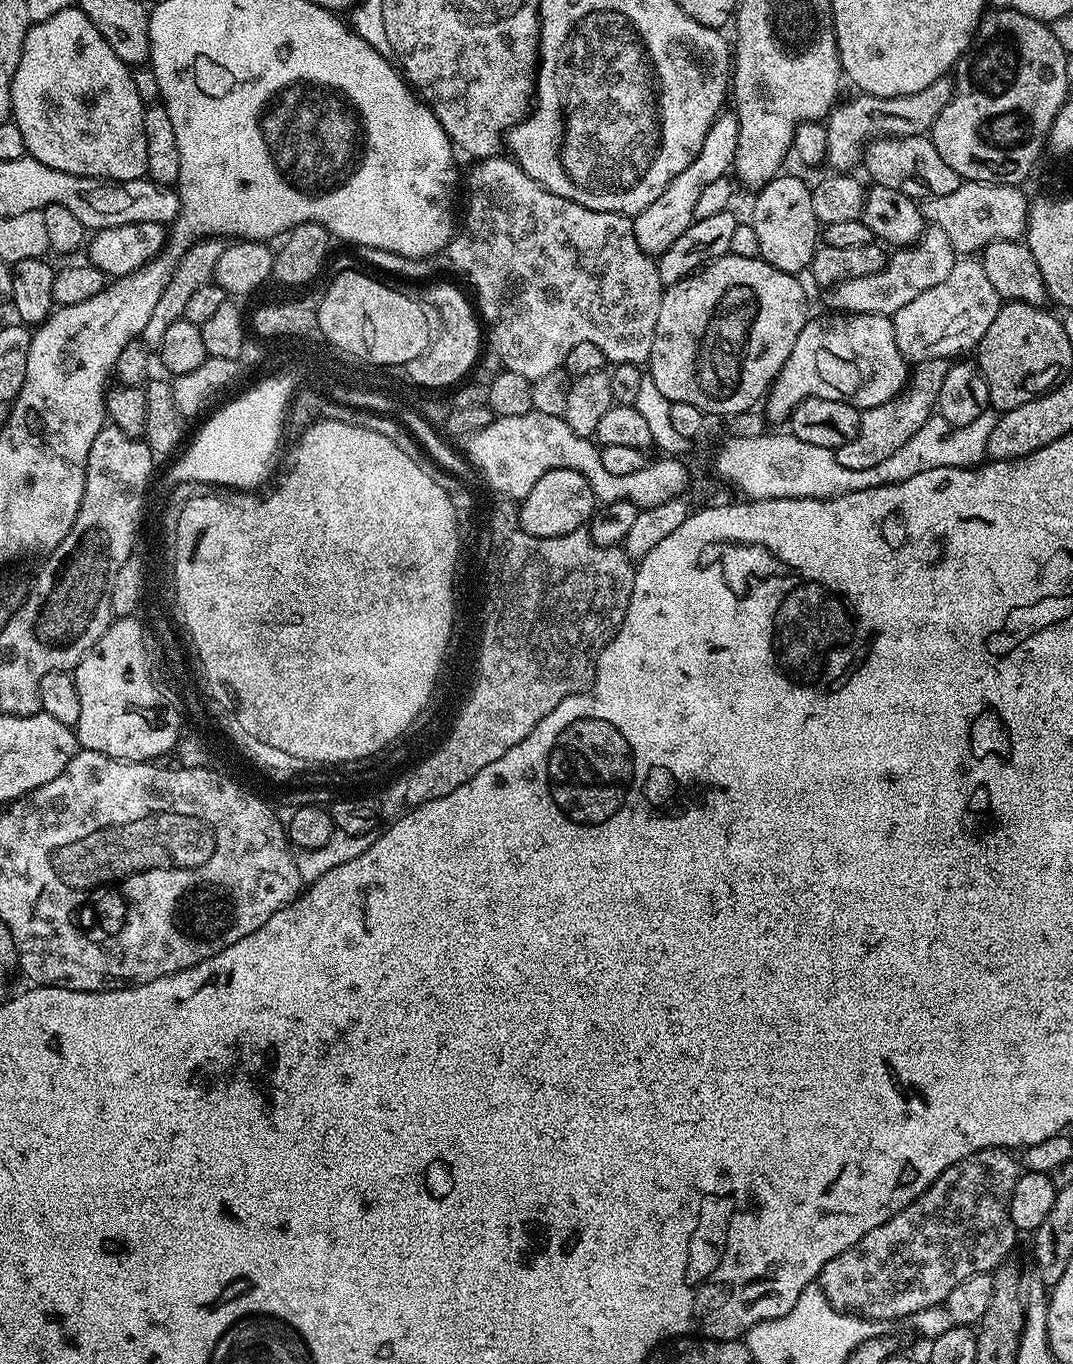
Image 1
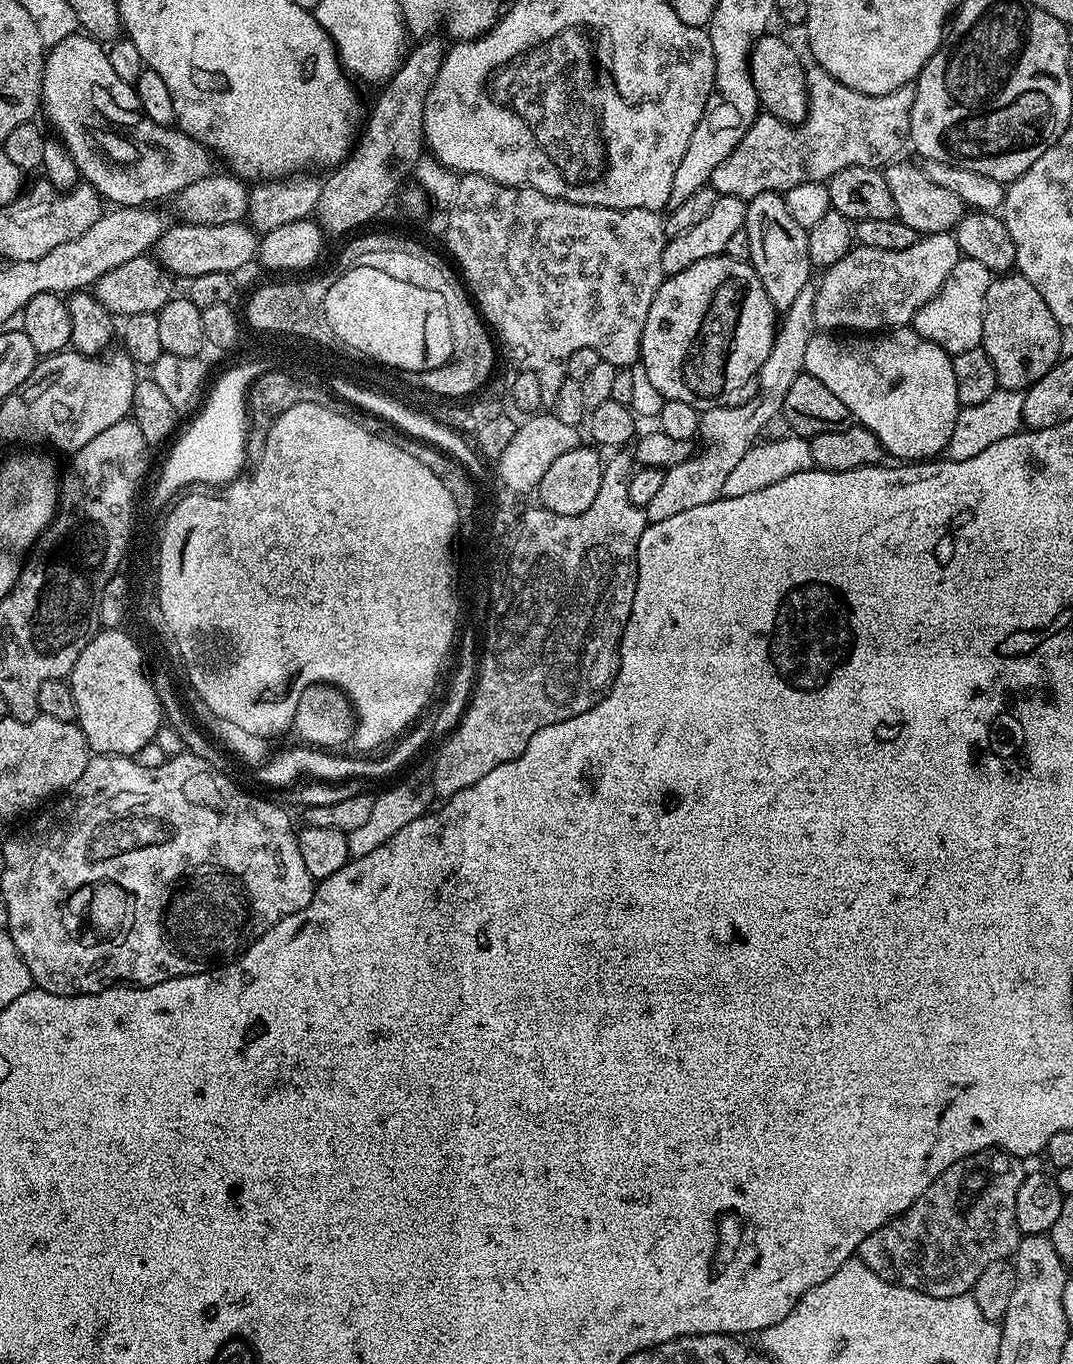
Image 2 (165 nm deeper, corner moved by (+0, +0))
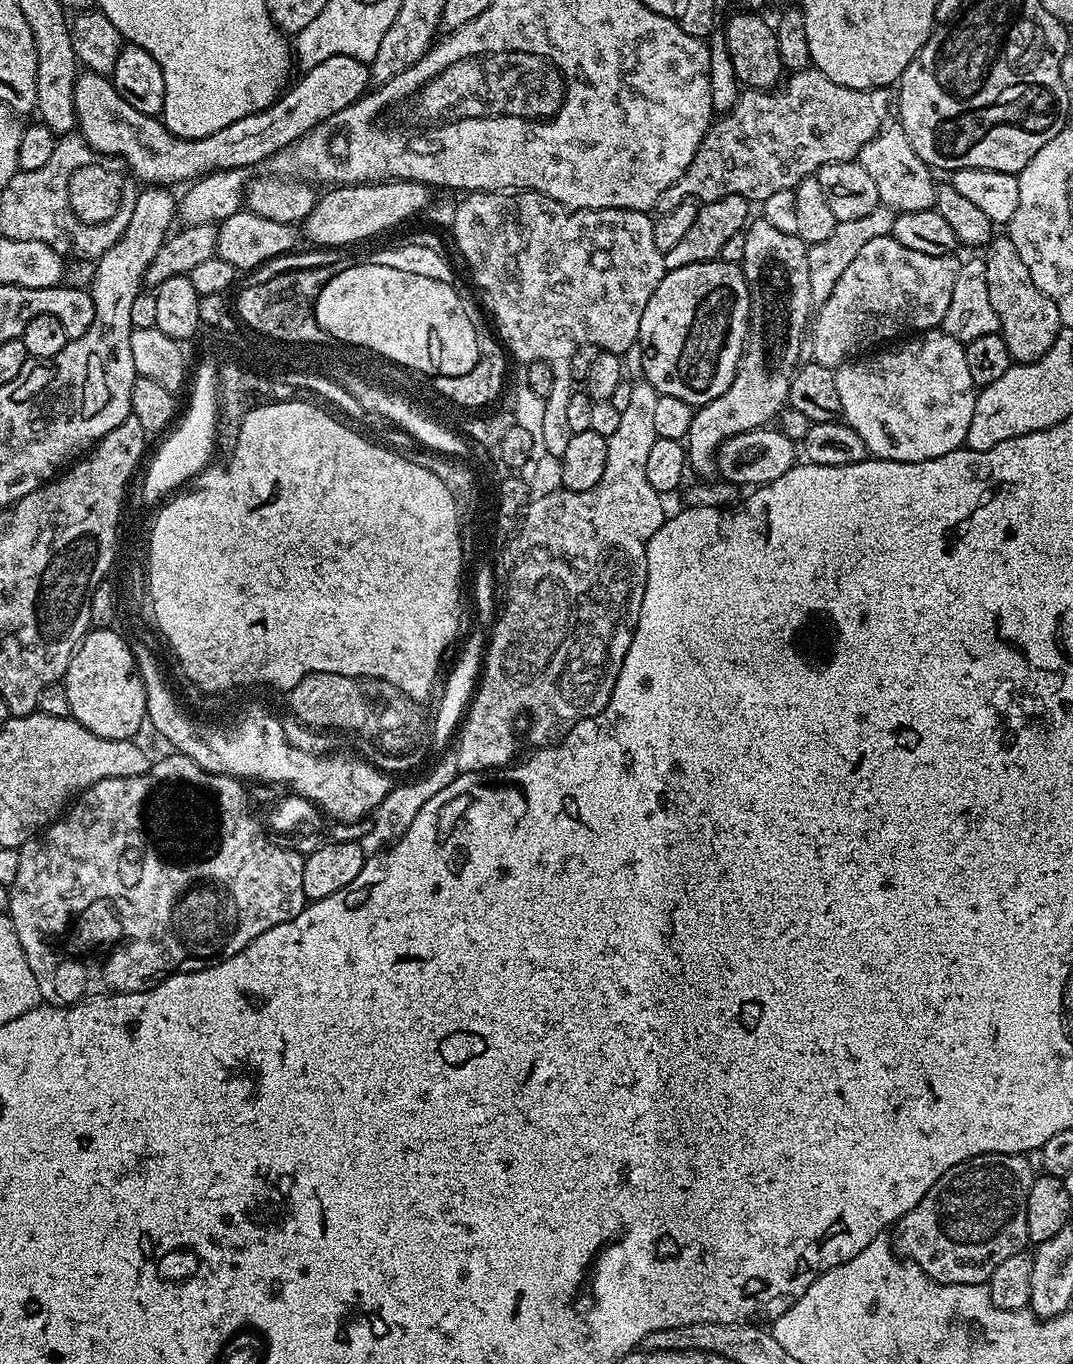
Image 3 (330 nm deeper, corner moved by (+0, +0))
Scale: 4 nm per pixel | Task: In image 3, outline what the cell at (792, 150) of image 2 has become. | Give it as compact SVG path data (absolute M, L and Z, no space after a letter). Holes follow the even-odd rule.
M815 66L791 73L775 90L741 91L736 107L723 113L708 129L690 166L682 178L662 194L655 211L669 212L685 202L709 204L727 196L744 196L749 202L762 202L770 198L770 194L778 194L778 190L795 190L807 176L815 176L817 170L832 160L857 159L862 146L882 130L880 108L872 96L875 95L863 88L847 88L838 86L838 82L830 82L830 78Z

